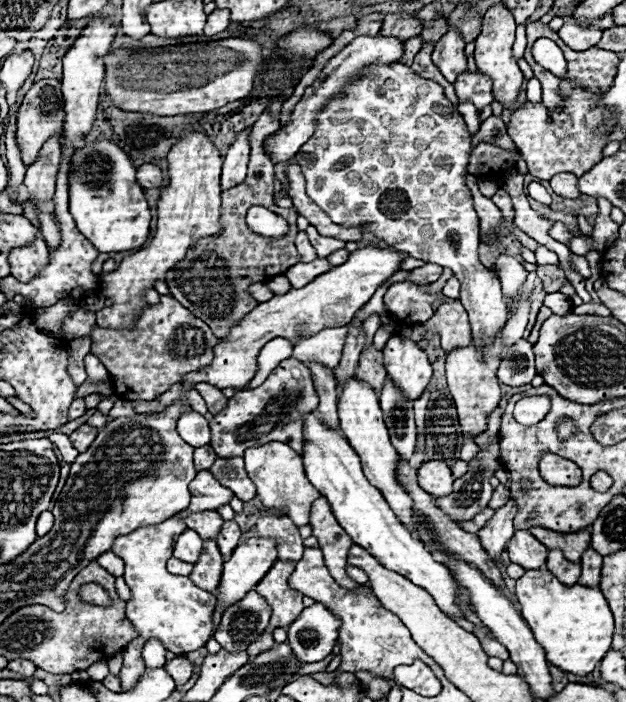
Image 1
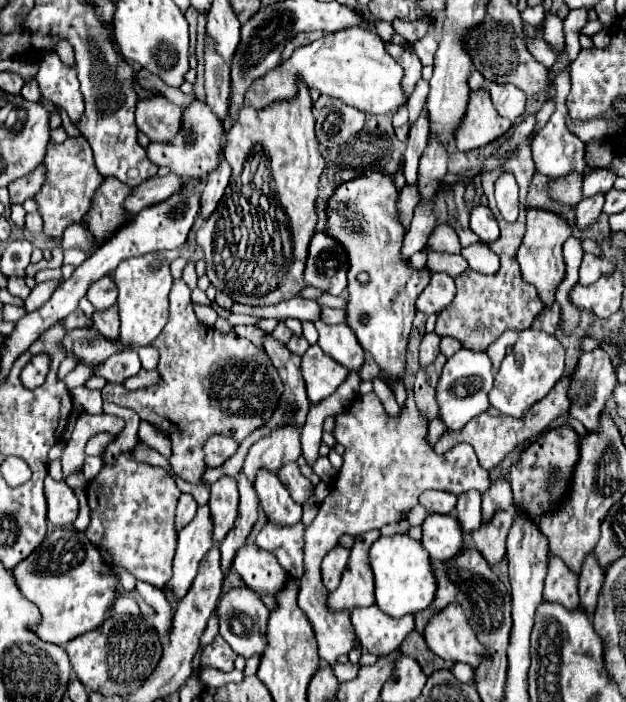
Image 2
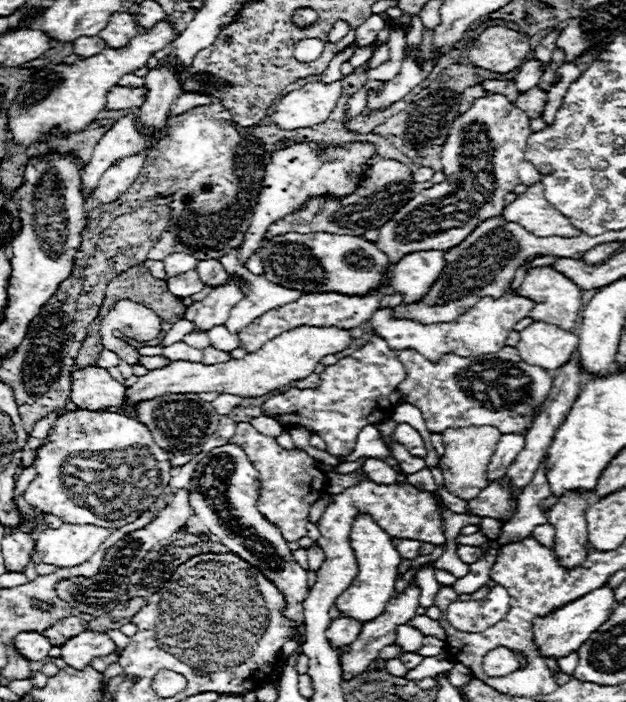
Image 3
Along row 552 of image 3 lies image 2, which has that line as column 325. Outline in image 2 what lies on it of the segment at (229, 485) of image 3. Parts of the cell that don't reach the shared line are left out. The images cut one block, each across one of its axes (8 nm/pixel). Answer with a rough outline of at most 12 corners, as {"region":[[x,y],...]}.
{"region":[[326,232],[314,234],[306,284],[332,296],[346,290],[348,258]]}

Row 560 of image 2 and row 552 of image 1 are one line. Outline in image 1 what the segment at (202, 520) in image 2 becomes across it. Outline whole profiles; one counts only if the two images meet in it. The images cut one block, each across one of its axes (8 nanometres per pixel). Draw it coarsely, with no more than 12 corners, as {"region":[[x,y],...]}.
{"region":[[186,530],[176,538],[174,556],[194,564],[202,538]]}

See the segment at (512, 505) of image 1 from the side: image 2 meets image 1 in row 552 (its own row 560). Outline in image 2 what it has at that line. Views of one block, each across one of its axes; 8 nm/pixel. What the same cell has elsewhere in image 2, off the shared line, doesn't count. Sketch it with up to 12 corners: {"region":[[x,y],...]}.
{"region":[[512,512],[494,518],[472,532],[472,540],[490,566],[506,554]]}

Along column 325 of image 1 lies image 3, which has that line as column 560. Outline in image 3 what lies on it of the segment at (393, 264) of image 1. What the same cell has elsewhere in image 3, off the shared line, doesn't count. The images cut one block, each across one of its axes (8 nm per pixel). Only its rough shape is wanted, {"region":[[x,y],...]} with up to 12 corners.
{"region":[[550,266],[534,268],[522,294],[532,320],[576,328],[582,290]]}

